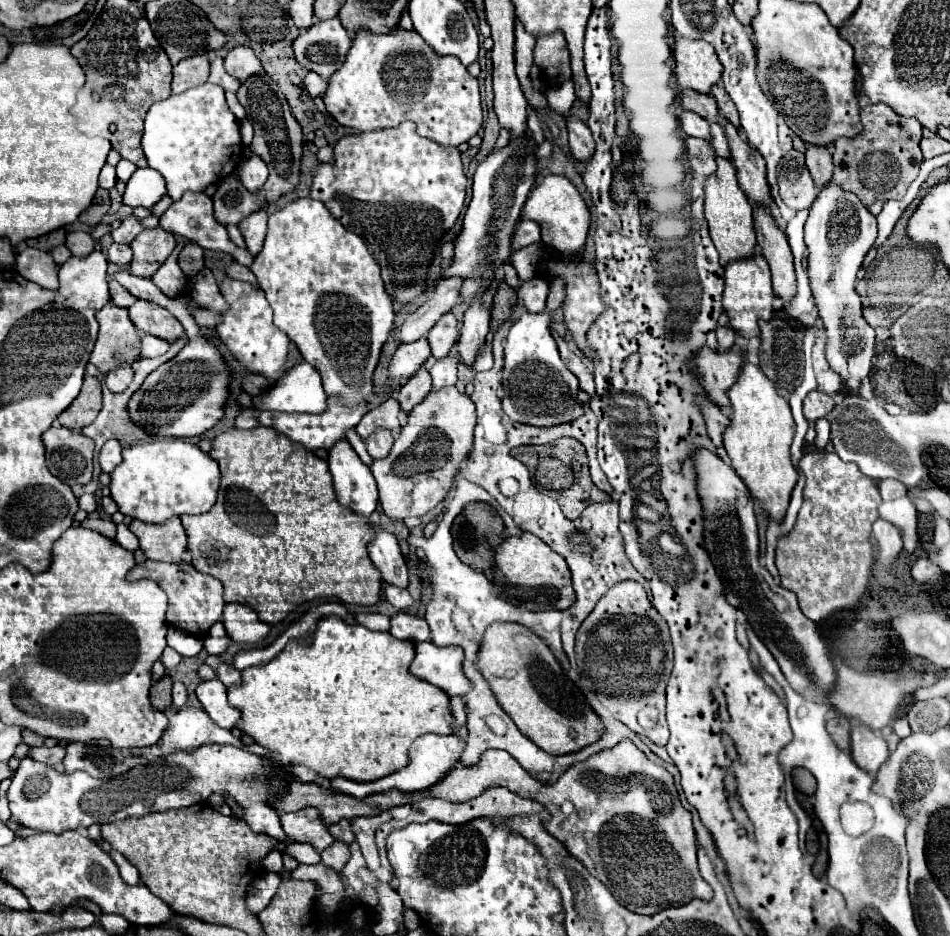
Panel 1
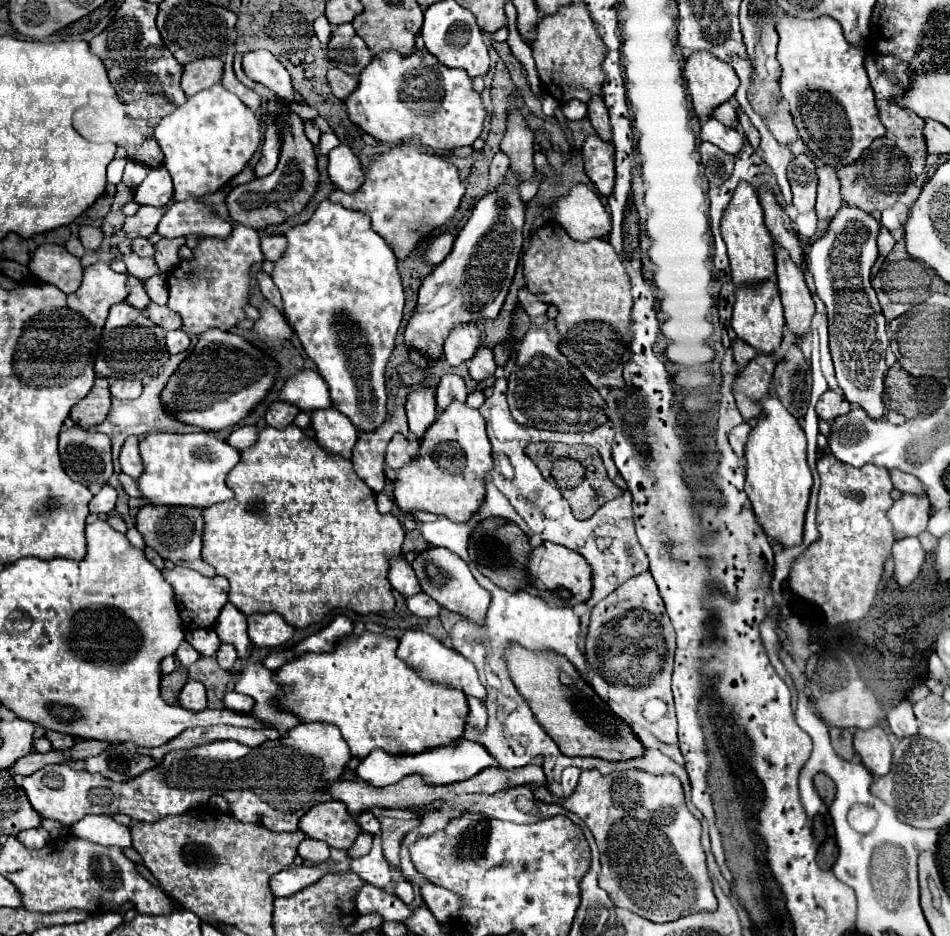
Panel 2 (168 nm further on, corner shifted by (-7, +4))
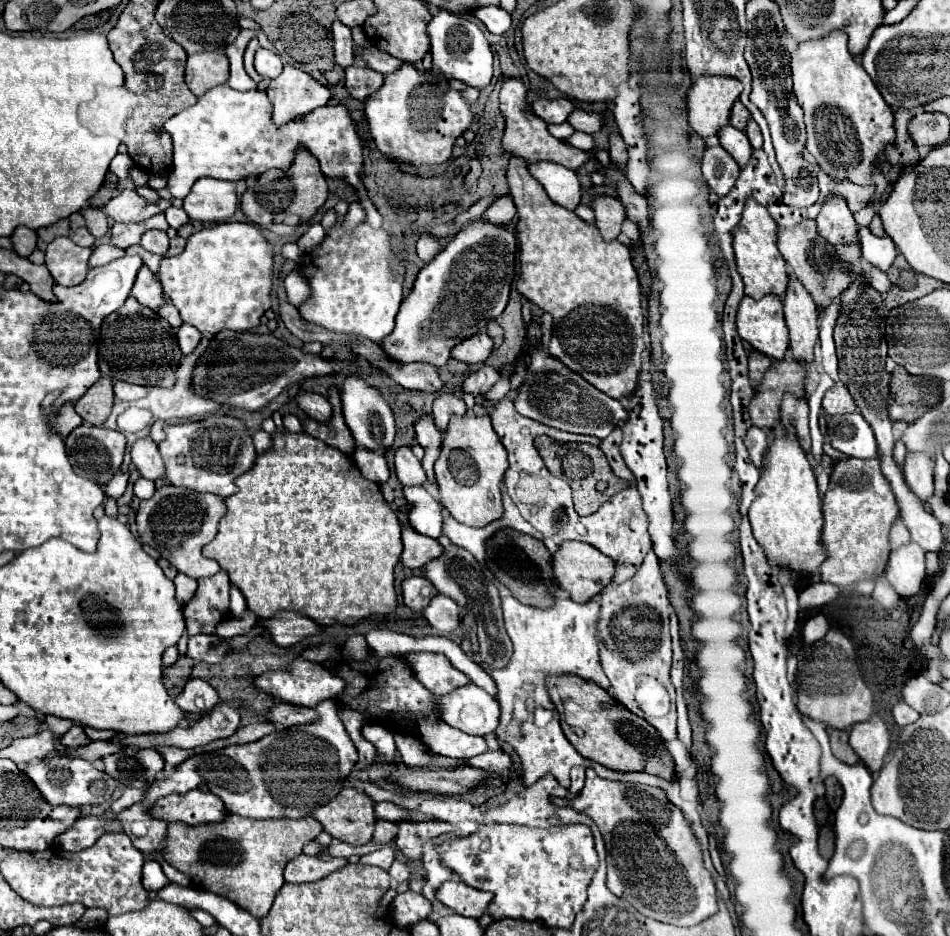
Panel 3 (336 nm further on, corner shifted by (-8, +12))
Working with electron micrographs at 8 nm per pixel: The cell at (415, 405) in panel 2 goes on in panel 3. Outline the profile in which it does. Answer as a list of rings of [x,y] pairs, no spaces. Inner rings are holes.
[[[424,416],[416,422],[416,440],[418,444],[424,448],[424,458],[422,458],[422,466],[424,466],[424,472],[428,476],[428,480],[432,484],[436,484],[436,478],[434,478],[434,462],[438,460],[440,456],[440,446],[442,446],[442,434],[434,428],[434,422],[432,422],[432,416]]]

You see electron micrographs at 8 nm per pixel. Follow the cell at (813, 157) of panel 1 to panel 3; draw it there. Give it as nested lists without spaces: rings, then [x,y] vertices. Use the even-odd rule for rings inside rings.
[[[828,196],[818,218],[818,234],[834,246],[858,242],[858,224],[854,222],[852,212],[846,208],[846,200]]]

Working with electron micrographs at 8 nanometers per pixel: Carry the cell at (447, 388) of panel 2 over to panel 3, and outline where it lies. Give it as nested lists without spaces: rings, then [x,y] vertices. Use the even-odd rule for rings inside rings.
[[[442,394],[434,400],[434,424],[440,432],[446,432],[448,422],[452,416],[464,416],[466,414],[466,404],[456,398],[454,394]]]

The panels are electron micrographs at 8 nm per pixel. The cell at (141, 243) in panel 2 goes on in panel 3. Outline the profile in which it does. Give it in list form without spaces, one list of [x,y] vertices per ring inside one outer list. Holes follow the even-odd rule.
[[[146,230],[142,234],[140,246],[144,250],[148,250],[148,252],[154,252],[154,254],[164,256],[168,252],[168,234],[162,232],[162,230]]]

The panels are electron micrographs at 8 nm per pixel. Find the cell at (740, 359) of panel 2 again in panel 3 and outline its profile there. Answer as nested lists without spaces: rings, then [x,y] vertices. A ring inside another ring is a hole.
[[[752,352],[750,358],[748,358],[748,366],[750,366],[750,378],[752,378],[756,384],[760,384],[762,378],[764,378],[764,374],[766,374],[766,370],[772,366],[772,360],[766,358],[766,356],[760,354],[760,352]]]

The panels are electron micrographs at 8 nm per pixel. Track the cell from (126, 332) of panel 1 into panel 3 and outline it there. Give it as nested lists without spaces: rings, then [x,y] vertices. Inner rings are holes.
[[[128,298],[122,308],[106,316],[102,322],[98,366],[102,376],[138,384],[172,388],[176,384],[176,368],[180,366],[182,352],[178,348],[176,330],[158,316],[158,312],[138,304],[136,298]]]

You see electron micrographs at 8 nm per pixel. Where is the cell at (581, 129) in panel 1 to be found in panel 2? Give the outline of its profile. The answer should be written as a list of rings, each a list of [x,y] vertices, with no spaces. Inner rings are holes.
[[[589,134],[583,142],[581,156],[585,162],[585,174],[593,180],[593,184],[603,196],[609,196],[615,180],[613,144],[601,140],[599,134]]]

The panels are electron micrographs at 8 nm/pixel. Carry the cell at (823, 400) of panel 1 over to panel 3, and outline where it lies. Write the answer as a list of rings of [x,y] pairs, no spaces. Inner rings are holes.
[[[836,382],[824,396],[822,400],[822,408],[828,414],[846,414],[846,412],[854,412],[856,404],[854,398],[850,396],[848,388],[842,382]]]

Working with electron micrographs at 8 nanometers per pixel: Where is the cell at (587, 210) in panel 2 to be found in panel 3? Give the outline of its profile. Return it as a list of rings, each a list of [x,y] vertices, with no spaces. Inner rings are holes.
[[[596,196],[592,210],[596,212],[596,226],[606,242],[614,240],[620,234],[620,226],[626,220],[626,210],[618,202],[618,198],[610,196]]]

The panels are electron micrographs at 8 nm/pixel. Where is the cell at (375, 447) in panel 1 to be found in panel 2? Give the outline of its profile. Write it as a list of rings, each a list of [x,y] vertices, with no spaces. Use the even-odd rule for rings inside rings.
[[[397,434],[391,438],[391,442],[387,444],[387,454],[385,454],[385,464],[393,470],[401,468],[403,464],[407,464],[411,460],[409,452],[407,452],[407,438]]]

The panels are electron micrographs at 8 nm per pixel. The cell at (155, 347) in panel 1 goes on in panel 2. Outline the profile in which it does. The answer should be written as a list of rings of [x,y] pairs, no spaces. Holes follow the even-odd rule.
[[[173,330],[173,332],[167,332],[165,344],[167,344],[167,350],[171,354],[177,354],[177,352],[183,352],[189,346],[189,338],[183,330]]]

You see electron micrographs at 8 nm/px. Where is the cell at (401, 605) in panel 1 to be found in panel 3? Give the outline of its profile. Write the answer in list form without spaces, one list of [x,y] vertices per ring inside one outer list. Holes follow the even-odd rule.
[[[442,594],[434,596],[434,600],[430,600],[430,606],[426,608],[424,616],[430,622],[430,626],[440,632],[454,632],[460,628],[458,604],[452,598],[442,596]]]

